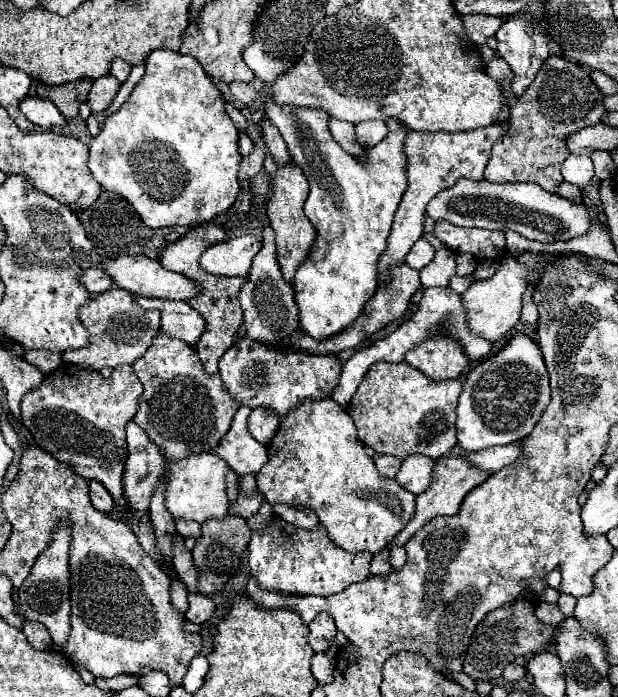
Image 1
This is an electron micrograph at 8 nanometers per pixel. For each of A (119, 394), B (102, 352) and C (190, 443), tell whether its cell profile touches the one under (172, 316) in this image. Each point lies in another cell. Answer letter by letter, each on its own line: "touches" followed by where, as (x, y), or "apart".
A: apart
B: touches (149, 308)
C: touches (178, 338)

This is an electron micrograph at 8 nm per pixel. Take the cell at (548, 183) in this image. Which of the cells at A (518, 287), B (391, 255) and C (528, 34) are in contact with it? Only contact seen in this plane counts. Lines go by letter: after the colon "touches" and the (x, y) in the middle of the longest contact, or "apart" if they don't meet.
A: apart
B: touches (491, 148)
C: touches (534, 77)

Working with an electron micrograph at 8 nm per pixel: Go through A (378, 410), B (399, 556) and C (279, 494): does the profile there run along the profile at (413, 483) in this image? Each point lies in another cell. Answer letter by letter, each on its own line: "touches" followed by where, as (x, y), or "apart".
A: touches (419, 453)
B: apart
C: touches (404, 487)

